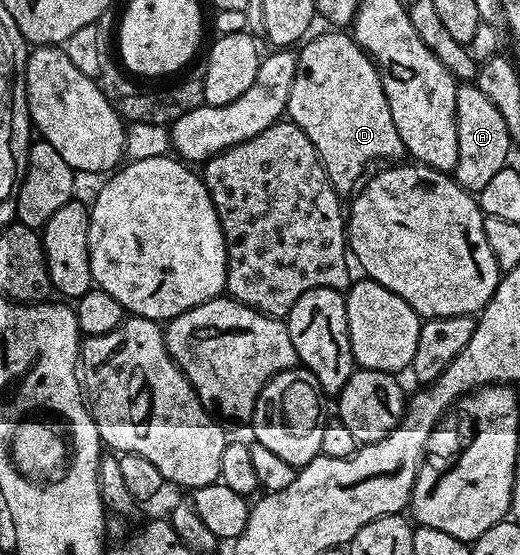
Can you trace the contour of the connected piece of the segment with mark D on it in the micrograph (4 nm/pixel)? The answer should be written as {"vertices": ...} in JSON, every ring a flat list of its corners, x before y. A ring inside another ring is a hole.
{"vertices":[[325,31,329,32,315,37,314,40,306,39,300,45,295,82,291,82,287,116,292,123,299,126,299,130,303,130,303,134,307,134,307,138,311,138,334,190,339,194,346,194,349,191,352,193,362,183,366,175,365,167,372,160,389,159,385,161,397,162,406,155,406,150,399,138,399,130,395,130,395,118,391,118,387,94,383,94,383,82,373,57,357,45,357,41,348,31]]}

